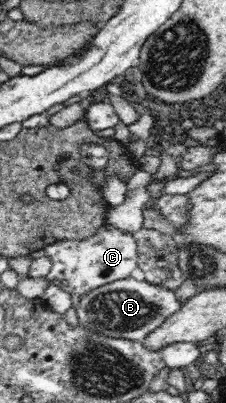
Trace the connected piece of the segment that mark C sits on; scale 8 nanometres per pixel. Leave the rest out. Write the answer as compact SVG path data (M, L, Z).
M107 223L100 226L100 230L94 231L87 240L56 241L47 245L43 251L52 261L45 278L68 294L77 294L79 297L86 296L98 286L130 277L138 264L138 248L133 233L120 232L114 225Z

